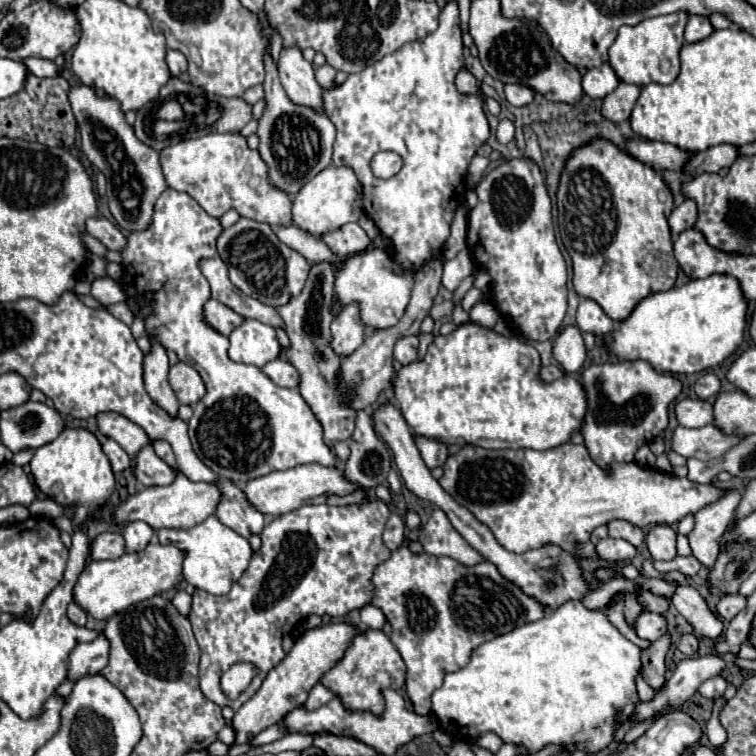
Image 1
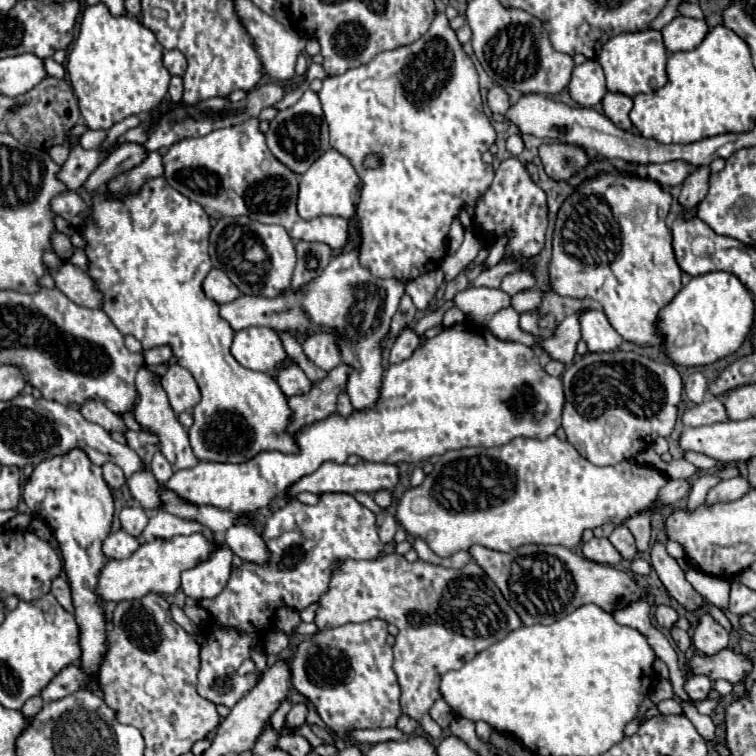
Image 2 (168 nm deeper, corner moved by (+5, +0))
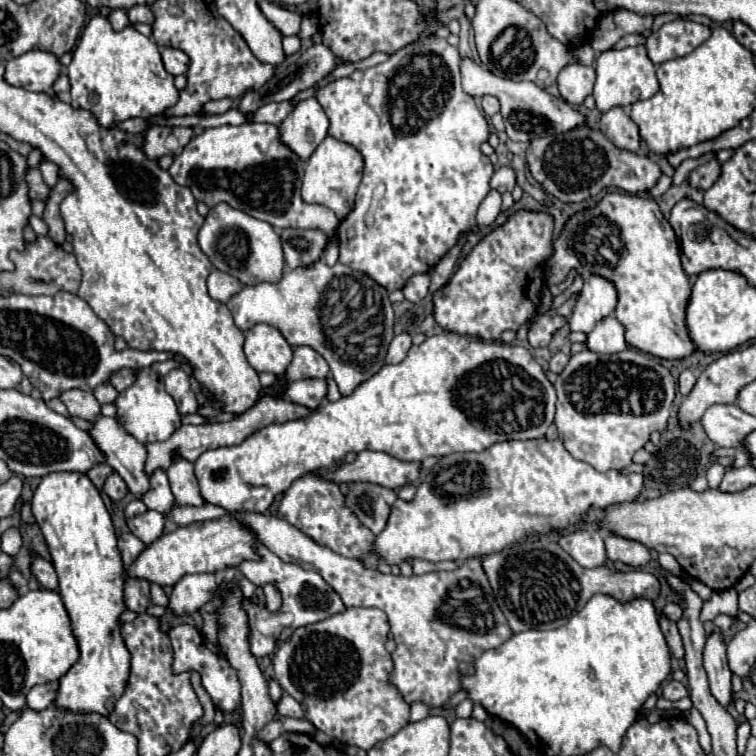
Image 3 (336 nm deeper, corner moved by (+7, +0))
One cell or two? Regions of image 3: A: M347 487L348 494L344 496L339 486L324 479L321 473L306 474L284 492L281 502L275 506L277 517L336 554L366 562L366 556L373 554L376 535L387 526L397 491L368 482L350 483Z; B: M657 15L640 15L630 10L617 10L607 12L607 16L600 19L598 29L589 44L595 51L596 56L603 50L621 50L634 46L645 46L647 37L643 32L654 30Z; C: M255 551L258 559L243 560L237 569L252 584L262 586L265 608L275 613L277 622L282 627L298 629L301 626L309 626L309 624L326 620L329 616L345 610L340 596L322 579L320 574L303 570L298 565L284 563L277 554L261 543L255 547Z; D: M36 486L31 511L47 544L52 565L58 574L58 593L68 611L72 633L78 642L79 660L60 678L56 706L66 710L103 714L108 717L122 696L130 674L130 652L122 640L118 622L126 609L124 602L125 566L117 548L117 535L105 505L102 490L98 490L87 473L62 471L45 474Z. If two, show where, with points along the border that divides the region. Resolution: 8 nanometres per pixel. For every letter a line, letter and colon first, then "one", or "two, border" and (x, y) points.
A: two, border (345, 496), (344, 499), (347, 507), (364, 525), (376, 534)
B: two, border (642, 33), (627, 33), (611, 46)
C: two, border (262, 586), (264, 584), (271, 584), (281, 595), (281, 605), (277, 613)
D: one

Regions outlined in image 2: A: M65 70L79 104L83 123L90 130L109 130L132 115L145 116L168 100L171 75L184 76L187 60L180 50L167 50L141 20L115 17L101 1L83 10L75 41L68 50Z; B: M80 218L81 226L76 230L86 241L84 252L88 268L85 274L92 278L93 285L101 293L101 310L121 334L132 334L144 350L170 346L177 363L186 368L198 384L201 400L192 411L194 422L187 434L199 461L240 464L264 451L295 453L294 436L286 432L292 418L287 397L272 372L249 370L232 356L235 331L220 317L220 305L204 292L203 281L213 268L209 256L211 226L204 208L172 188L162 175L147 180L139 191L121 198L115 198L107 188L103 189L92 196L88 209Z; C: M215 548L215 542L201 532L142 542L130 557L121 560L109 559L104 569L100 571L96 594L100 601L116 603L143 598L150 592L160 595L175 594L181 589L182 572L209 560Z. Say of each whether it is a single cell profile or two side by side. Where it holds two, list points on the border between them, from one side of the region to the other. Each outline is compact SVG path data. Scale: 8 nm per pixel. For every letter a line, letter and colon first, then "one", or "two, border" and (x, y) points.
A: two, border (165, 49), (162, 52), (162, 62), (163, 66), (171, 74)
B: one
C: one

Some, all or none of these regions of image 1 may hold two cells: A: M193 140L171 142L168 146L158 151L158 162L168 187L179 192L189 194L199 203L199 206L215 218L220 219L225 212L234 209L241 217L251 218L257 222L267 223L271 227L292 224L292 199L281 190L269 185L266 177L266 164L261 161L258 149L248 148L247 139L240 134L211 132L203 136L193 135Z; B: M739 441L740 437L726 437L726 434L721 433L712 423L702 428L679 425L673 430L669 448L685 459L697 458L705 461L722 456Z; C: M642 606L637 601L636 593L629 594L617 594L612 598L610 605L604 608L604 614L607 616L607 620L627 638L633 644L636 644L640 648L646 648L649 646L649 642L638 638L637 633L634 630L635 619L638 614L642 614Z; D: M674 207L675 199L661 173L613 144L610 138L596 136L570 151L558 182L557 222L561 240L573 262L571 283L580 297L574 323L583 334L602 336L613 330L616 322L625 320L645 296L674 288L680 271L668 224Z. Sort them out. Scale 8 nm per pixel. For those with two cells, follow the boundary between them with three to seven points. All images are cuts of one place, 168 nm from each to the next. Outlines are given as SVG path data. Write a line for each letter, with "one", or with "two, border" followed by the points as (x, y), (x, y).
A: one
B: one
C: two, border (624, 595), (624, 618), (633, 627)
D: two, border (580, 297), (592, 299), (615, 322)

